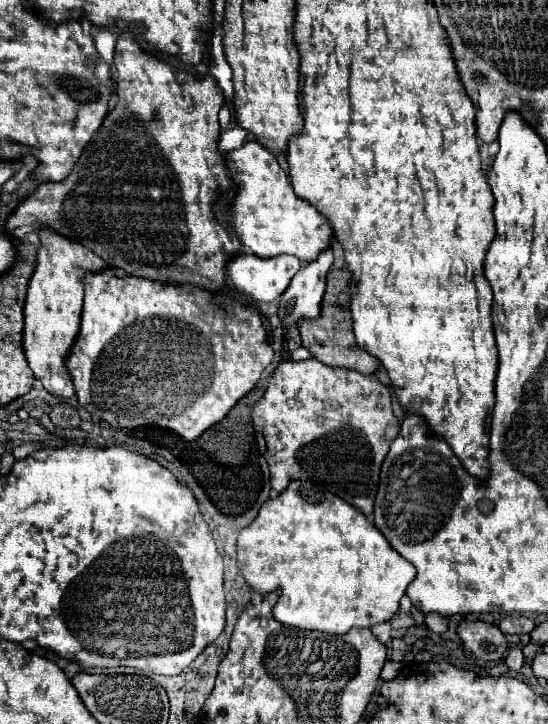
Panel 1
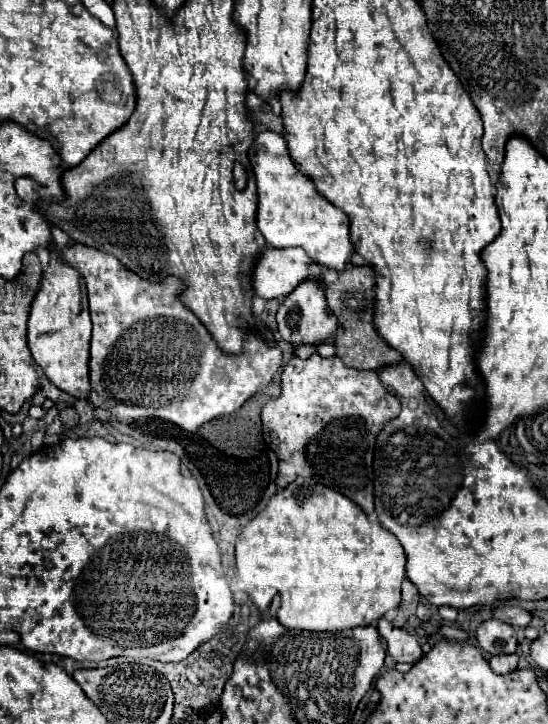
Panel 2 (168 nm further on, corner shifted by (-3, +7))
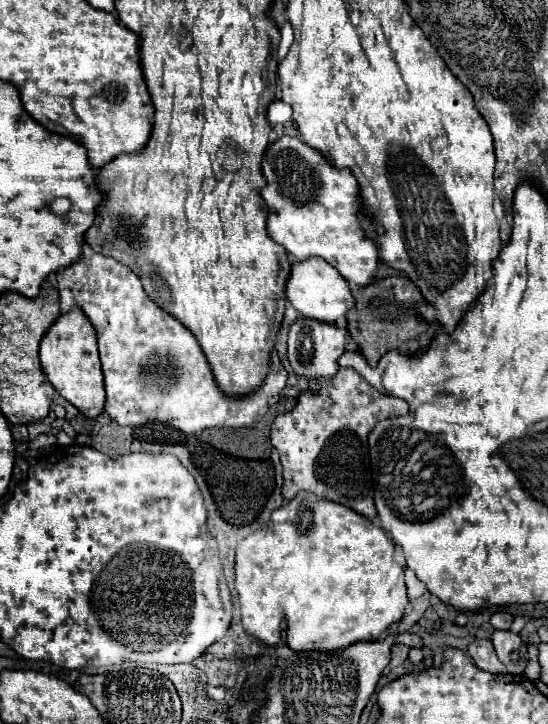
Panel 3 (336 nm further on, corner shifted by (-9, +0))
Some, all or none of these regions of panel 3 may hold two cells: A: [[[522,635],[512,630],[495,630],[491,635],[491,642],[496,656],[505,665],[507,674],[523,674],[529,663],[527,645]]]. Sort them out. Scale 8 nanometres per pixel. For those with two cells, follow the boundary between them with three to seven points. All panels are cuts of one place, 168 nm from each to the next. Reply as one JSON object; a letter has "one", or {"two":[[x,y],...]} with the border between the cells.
{"A":"one"}

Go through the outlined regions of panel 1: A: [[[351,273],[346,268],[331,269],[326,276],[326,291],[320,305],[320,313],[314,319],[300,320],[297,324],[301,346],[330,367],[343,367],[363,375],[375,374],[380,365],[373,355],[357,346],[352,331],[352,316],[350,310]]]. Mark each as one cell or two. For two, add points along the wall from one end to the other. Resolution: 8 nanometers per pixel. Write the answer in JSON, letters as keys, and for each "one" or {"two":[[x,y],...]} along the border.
{"A":"one"}

